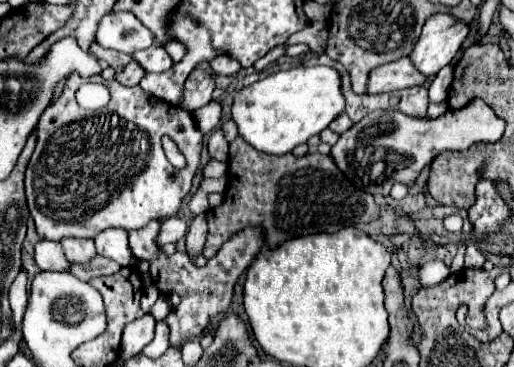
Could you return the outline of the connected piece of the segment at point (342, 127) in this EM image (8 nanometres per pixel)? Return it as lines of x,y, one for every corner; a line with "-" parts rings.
344,112
344,114
340,114
340,116
330,124
330,130
334,130
336,134
344,134
348,128
352,128
352,124
354,124
354,122
352,122
352,120
348,118
348,114

